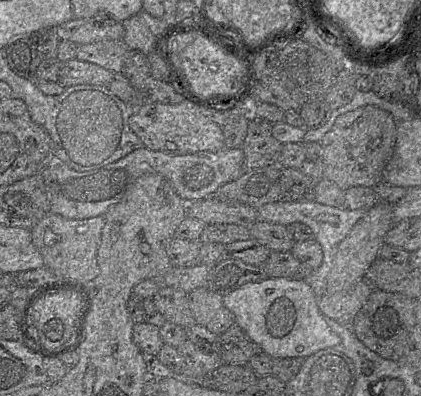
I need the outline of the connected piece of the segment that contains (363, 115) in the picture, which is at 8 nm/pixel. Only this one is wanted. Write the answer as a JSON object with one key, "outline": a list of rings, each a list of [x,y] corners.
{"outline":[[[365,105],[340,115],[320,141],[324,178],[346,191],[351,187],[371,187],[382,182],[397,139],[397,121],[387,111]]]}

